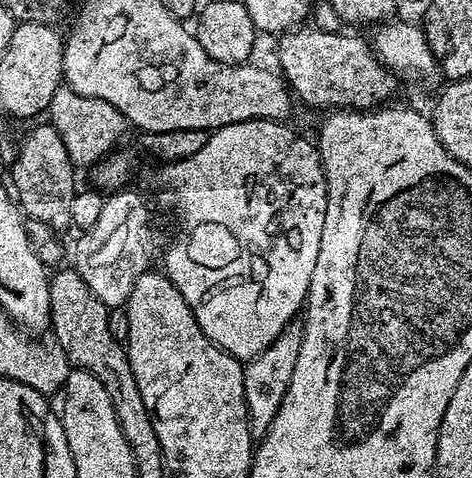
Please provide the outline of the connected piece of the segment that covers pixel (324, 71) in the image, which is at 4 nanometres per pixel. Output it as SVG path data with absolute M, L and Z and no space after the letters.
M302 24L282 33L277 46L280 73L290 91L309 106L366 111L380 107L393 94L395 75L373 53L370 43L353 34L319 32Z

